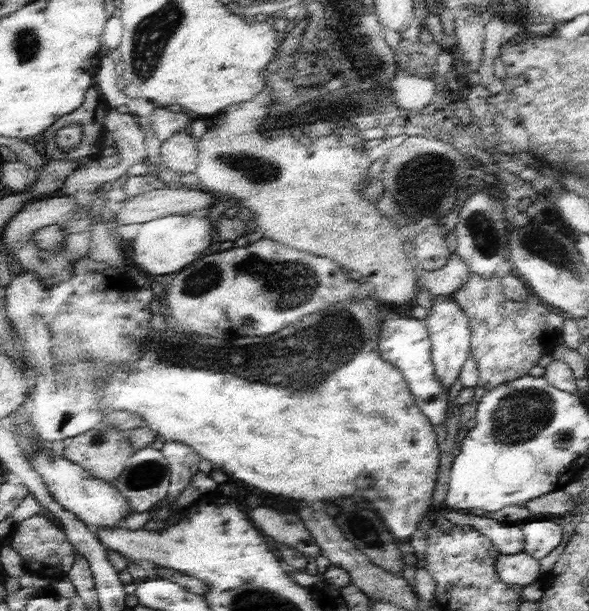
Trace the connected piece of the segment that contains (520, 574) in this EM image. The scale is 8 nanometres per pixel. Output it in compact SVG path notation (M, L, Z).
M527 552L517 555L500 553L496 566L502 581L518 588L539 582L542 575L539 559Z

